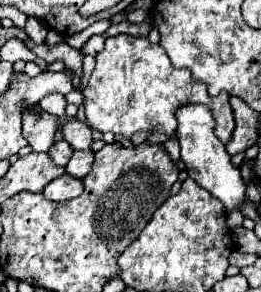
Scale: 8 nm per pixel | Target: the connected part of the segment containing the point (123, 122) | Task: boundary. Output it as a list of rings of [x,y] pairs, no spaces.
[[[117,35],[105,39],[105,49],[97,53],[97,65],[89,77],[87,87],[83,87],[85,95],[85,115],[93,129],[101,133],[123,135],[131,139],[135,133],[163,133],[175,137],[177,133],[177,109],[185,105],[207,105],[215,119],[215,135],[229,143],[235,121],[233,111],[229,107],[229,95],[219,93],[211,97],[203,83],[191,79],[187,69],[175,69],[167,57],[167,53],[159,45],[151,45],[145,37]]]

